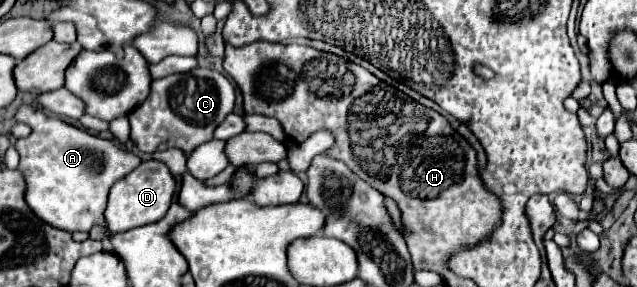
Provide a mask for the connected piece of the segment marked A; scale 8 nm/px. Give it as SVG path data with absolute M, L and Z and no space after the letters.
M20 106L16 120L32 128L28 138L20 138L16 142L16 150L20 154L18 170L26 180L24 200L30 210L54 228L88 232L96 220L104 218L102 212L106 208L106 198L112 184L130 174L142 160L110 140L92 136L30 106Z

